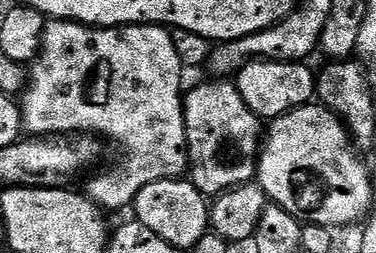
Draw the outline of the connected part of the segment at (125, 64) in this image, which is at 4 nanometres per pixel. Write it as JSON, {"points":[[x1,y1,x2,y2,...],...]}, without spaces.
{"points":[[49,19,45,22,45,30,41,36,41,50,33,58,27,69,27,84,20,98,21,123,26,134,34,138,52,137,54,135,96,135,106,142,114,141,121,148,122,157,114,163,113,169,93,177,89,181,87,196,100,205,102,210,125,209,136,202,139,191,156,181,172,181,186,176,189,168,189,144,185,130,185,106,183,104,183,88,181,89,181,53,173,42,174,34,168,28,159,25,116,25,103,29,91,25,81,25,78,21,59,21]]}

